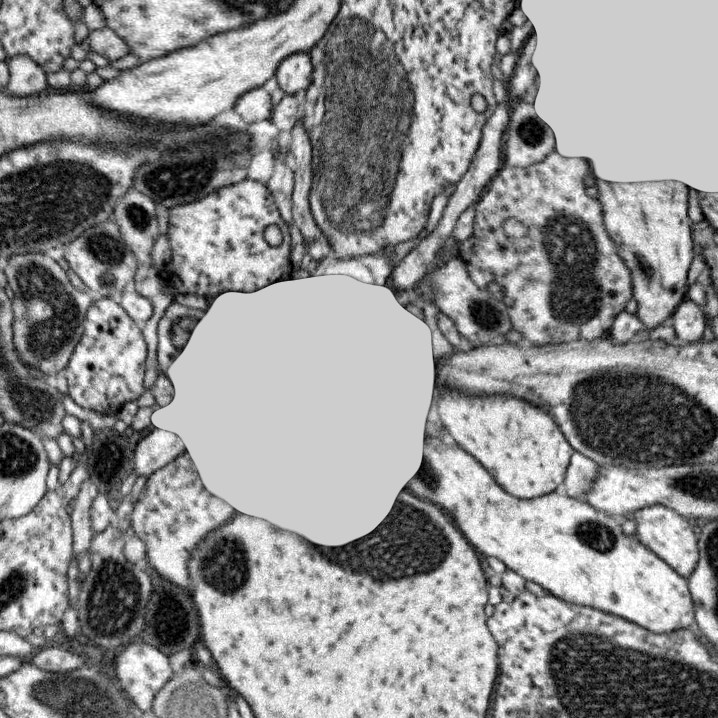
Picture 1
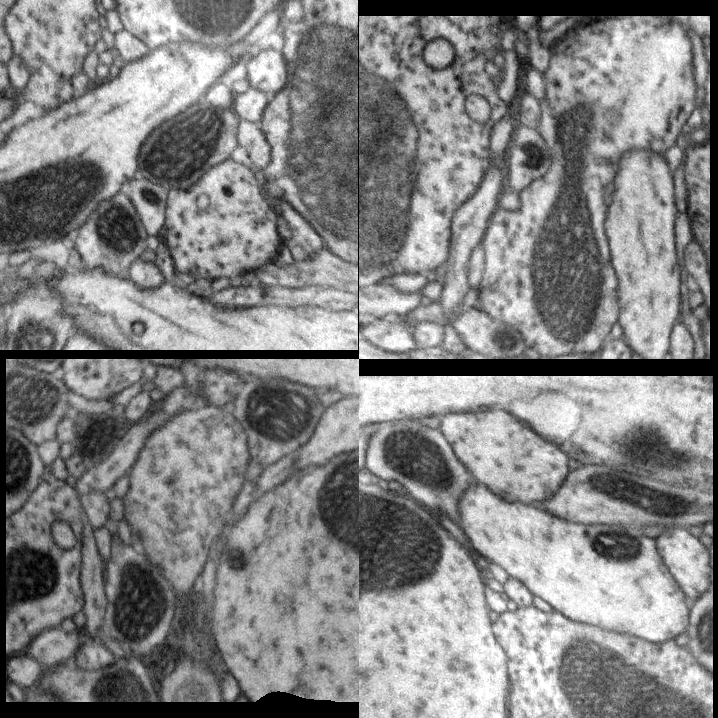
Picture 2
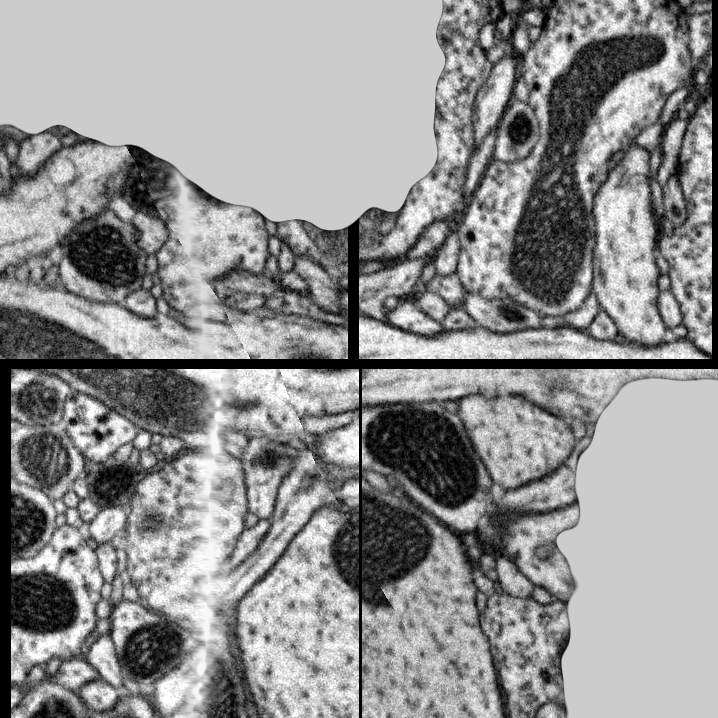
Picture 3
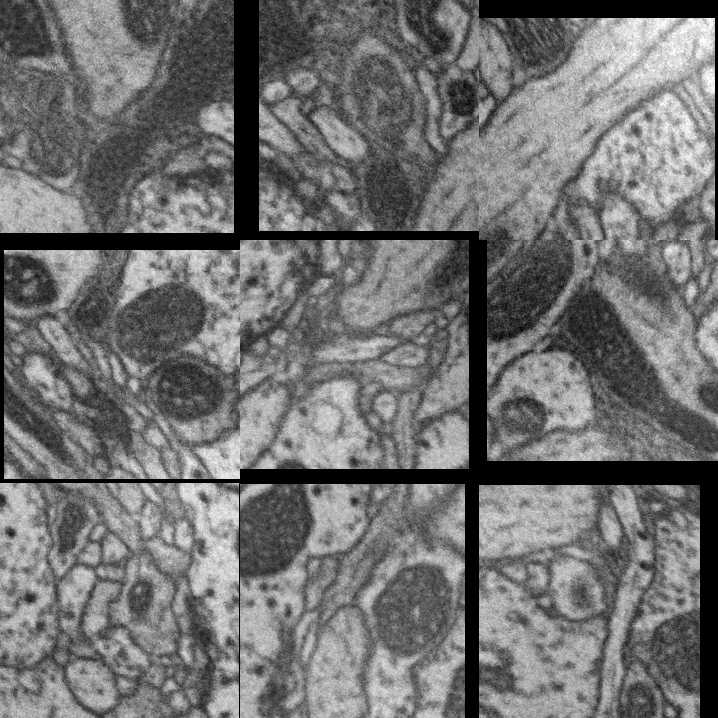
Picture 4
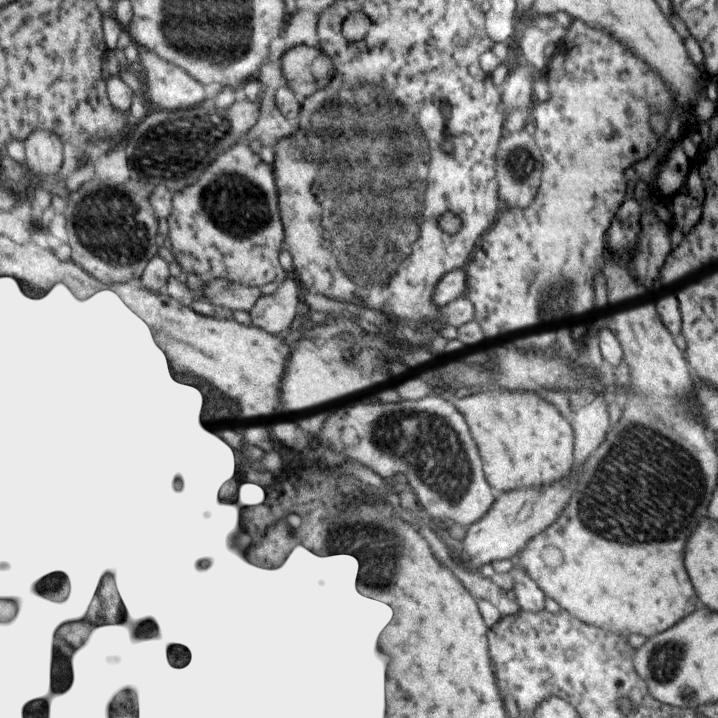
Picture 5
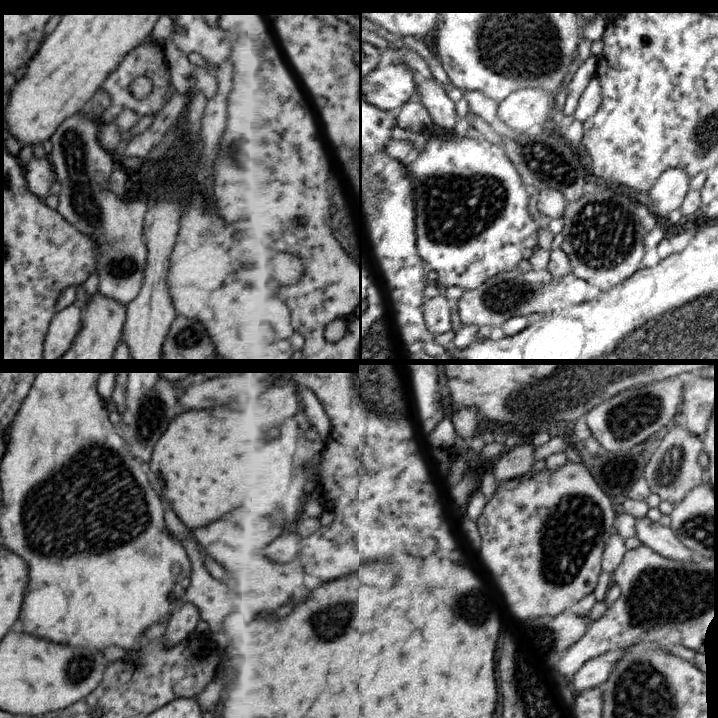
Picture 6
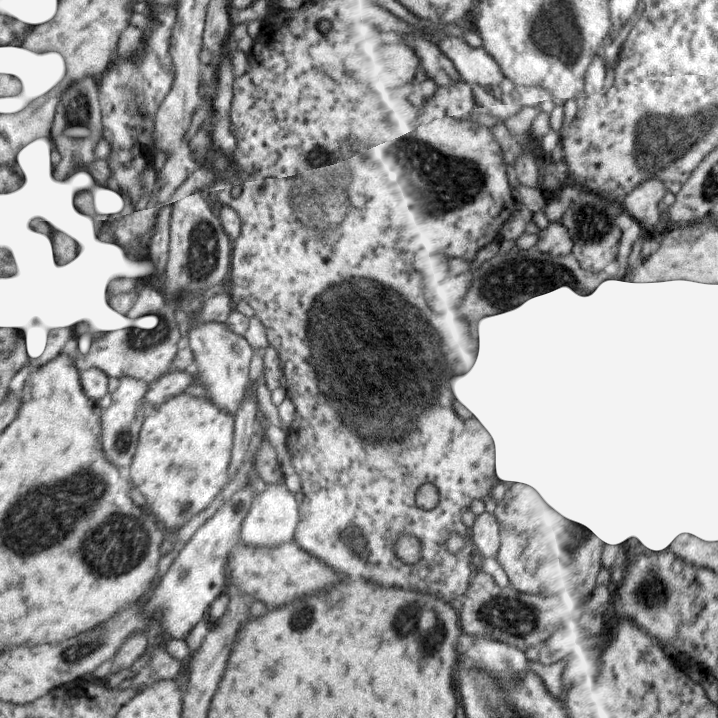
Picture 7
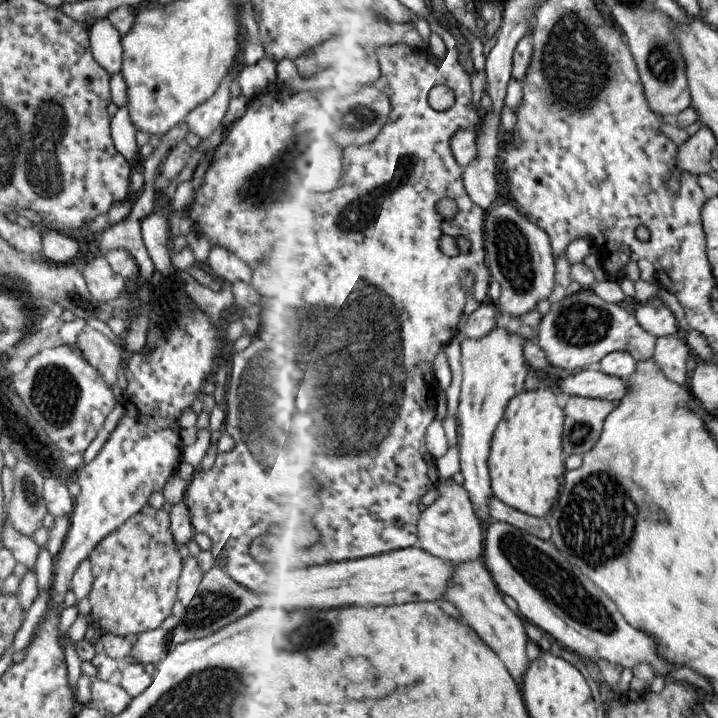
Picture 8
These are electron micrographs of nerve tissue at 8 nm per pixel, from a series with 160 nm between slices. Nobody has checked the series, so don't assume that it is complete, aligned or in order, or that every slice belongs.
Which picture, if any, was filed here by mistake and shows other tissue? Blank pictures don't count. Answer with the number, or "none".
4

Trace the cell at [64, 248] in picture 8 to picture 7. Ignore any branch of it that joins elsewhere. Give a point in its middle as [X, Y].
[641, 204]

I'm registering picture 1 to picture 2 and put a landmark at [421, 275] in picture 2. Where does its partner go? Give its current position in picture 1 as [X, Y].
[410, 258]

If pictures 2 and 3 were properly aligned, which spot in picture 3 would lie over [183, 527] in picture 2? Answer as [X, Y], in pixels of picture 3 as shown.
[190, 574]

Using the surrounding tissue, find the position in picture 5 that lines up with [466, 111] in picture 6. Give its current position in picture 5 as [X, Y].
[244, 97]

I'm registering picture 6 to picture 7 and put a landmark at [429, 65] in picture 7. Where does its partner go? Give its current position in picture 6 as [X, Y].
[402, 88]

